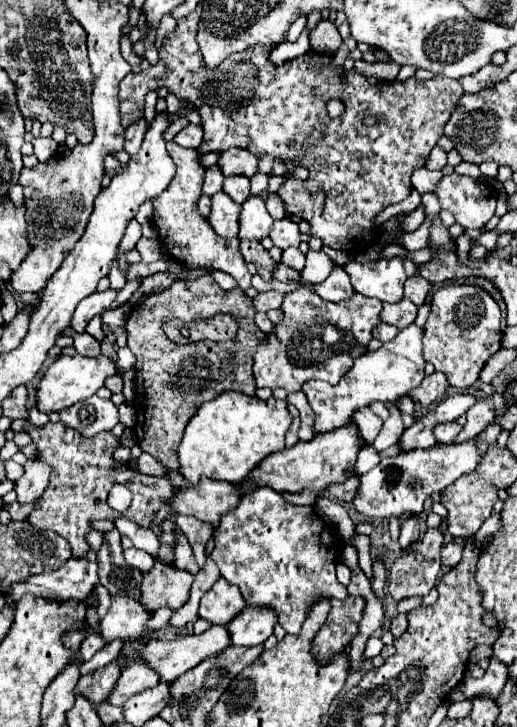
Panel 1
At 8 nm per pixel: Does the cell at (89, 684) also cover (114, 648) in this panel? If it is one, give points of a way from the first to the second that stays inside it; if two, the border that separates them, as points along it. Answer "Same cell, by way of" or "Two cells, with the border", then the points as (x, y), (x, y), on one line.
Two cells, with the border (81, 674), (92, 674), (94, 671), (96, 671), (96, 669), (99, 669), (100, 667), (105, 667), (106, 665), (109, 665), (110, 663), (116, 661)

